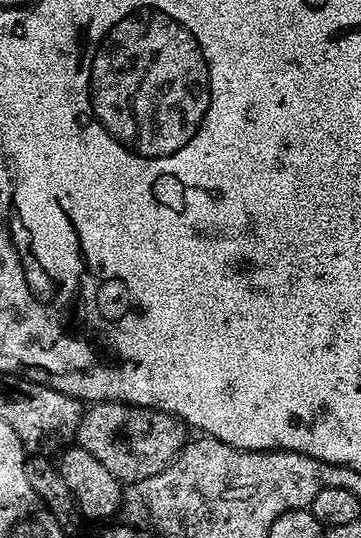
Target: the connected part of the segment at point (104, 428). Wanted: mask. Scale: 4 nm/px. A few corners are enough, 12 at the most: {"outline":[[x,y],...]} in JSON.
{"outline":[[95,402],[75,440],[120,482],[172,464],[189,432],[159,408]]}

